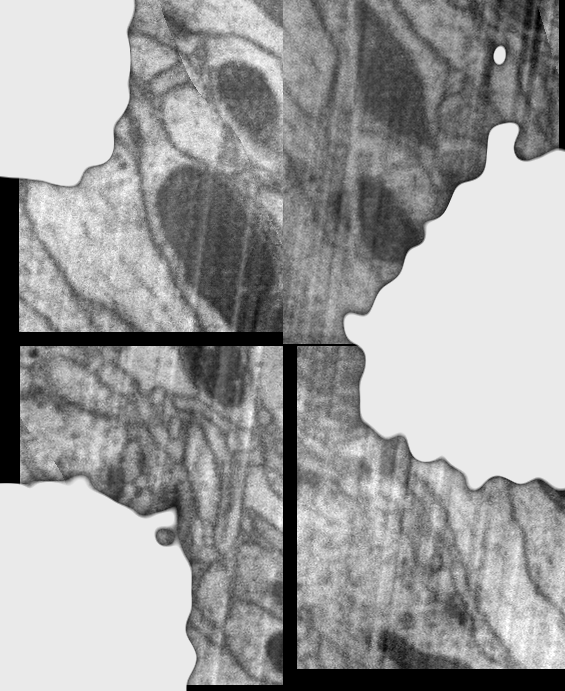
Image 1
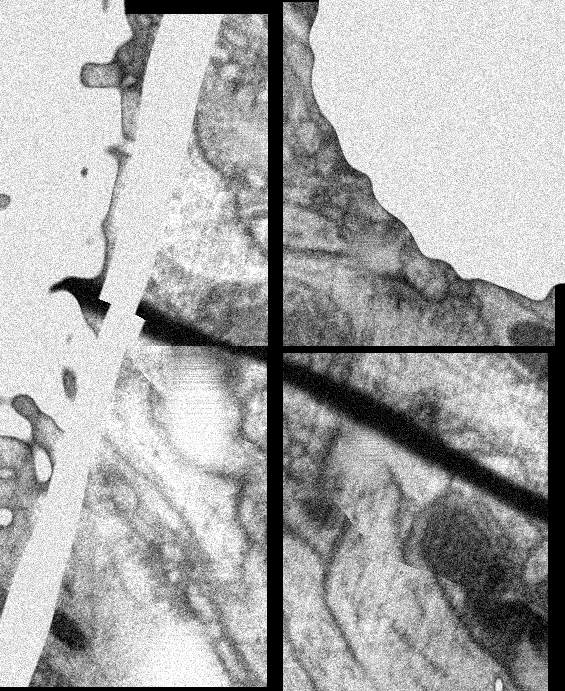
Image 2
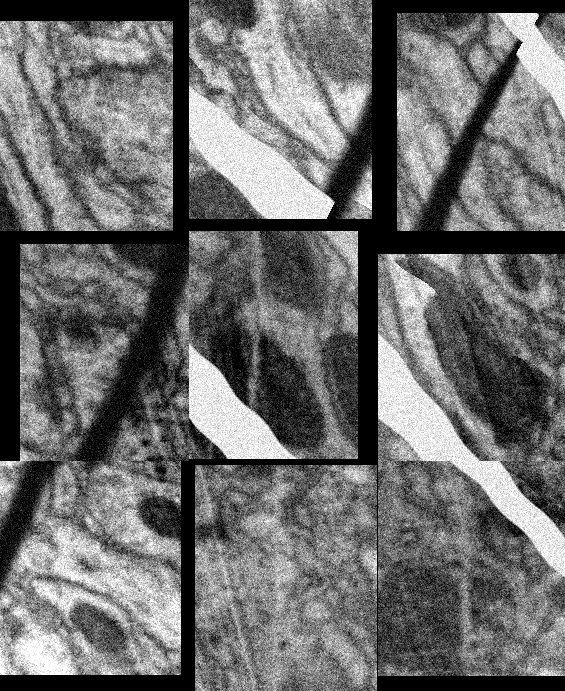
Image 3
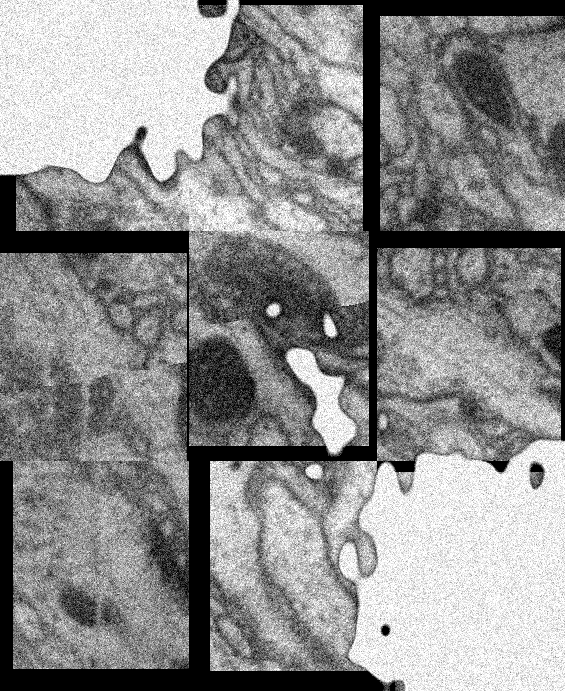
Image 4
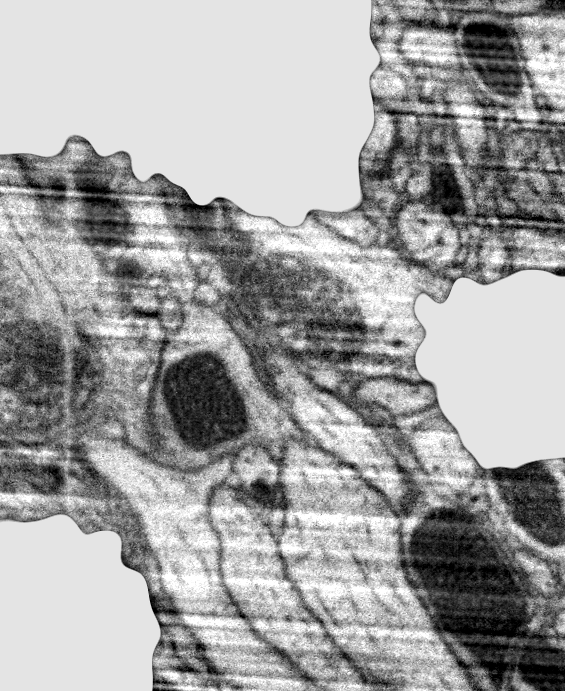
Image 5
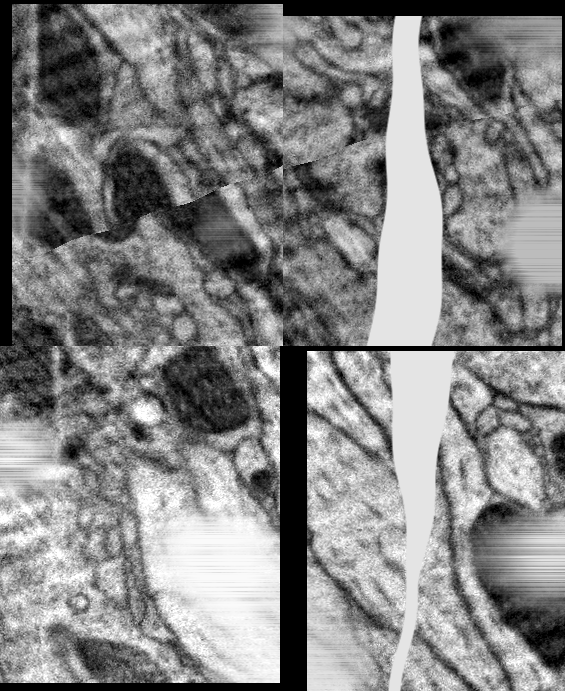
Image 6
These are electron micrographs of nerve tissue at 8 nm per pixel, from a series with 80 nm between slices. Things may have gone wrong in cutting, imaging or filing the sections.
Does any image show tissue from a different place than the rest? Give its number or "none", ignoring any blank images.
none

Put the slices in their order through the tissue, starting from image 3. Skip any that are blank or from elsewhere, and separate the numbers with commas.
3, 6, 1, 5, 4, 2

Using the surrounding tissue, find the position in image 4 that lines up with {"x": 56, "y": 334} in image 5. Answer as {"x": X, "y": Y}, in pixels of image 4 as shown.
{"x": 35, "y": 358}

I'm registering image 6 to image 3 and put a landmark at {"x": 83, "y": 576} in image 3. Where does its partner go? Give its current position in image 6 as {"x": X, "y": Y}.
{"x": 564, "y": 397}

